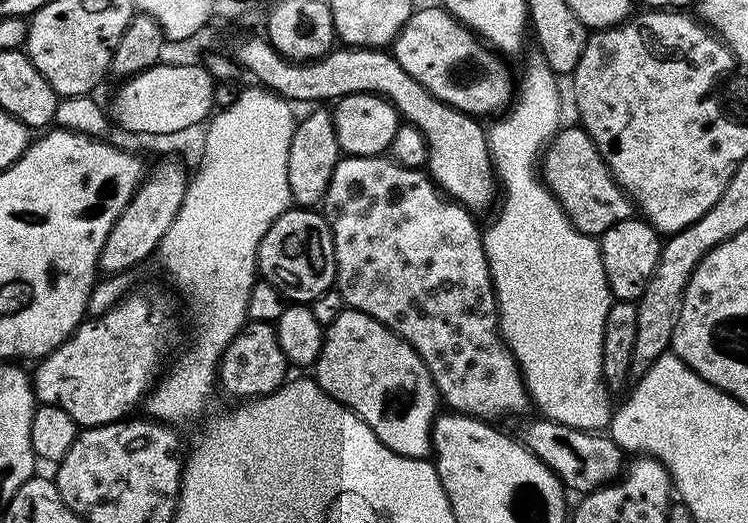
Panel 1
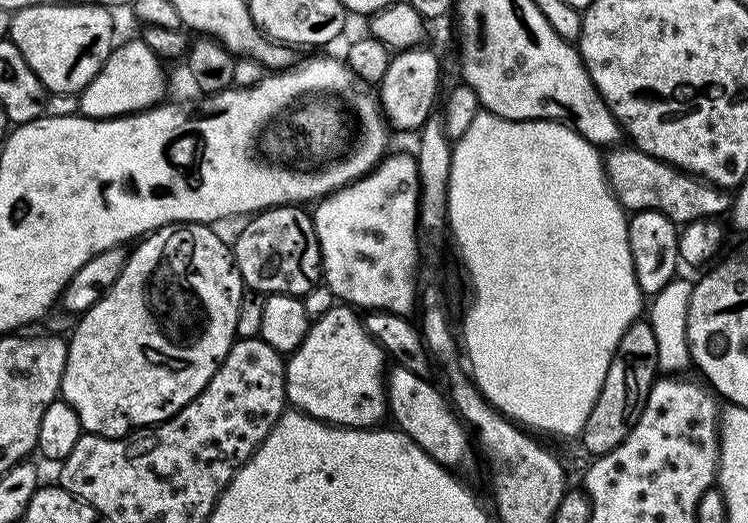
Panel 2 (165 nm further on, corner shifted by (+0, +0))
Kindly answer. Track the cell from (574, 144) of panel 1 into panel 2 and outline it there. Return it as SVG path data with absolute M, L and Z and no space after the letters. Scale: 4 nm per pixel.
M612 146L603 153L604 171L608 185L621 206L629 213L658 210L666 214L678 226L694 223L696 220L720 218L730 208L730 196L725 189L701 180L691 172L681 172L665 160L654 158L635 146Z

